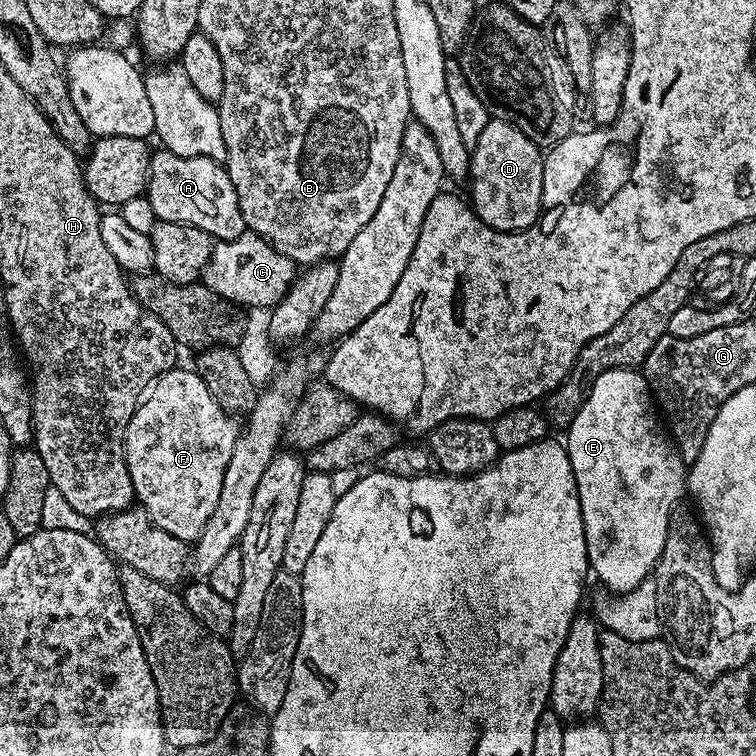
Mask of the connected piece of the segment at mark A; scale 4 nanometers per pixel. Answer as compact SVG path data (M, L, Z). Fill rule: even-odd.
M167 150L152 152L152 165L148 167L148 186L146 195L154 210L157 221L189 224L202 230L213 241L223 242L242 236L245 232L241 206L238 204L234 182L230 182L227 167L221 161L202 158L201 156L176 156Z

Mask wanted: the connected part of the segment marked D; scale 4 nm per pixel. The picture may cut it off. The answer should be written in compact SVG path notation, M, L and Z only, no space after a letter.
M489 119L486 130L478 134L478 142L470 149L467 179L472 180L472 209L490 226L499 232L522 232L540 217L540 203L542 202L542 170L544 156L541 145L536 144L522 130L504 120Z

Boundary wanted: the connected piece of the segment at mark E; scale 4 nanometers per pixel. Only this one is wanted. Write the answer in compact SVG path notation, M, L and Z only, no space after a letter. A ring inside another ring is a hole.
M611 368L602 374L598 374L598 378L592 383L592 387L588 389L588 397L582 402L578 414L574 414L574 418L568 423L566 435L568 435L568 440L566 439L568 457L570 458L570 466L574 470L576 493L582 510L584 541L588 547L588 567L591 575L597 576L609 588L609 593L621 594L632 591L642 581L653 575L656 563L660 561L662 546L668 537L668 523L672 517L672 509L681 503L680 495L683 497L686 492L686 465L683 458L680 457L680 451L672 443L657 409L654 407L652 394L648 390L648 384L644 381L643 371L635 368Z

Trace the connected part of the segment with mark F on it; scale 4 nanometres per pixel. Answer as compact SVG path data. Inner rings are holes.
M173 366L163 372L154 381L151 391L136 405L136 413L130 418L124 432L124 457L139 507L145 508L148 516L162 526L166 534L174 534L174 538L185 542L194 542L218 506L222 478L226 474L230 454L234 454L238 424L232 421L235 419L229 413L222 410L222 406L218 406L218 402L214 402L214 394L206 390L206 382L202 382L195 370L188 369L187 372L180 367Z

